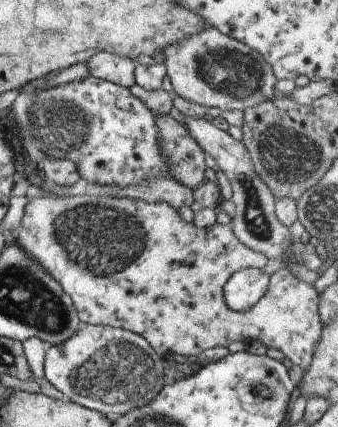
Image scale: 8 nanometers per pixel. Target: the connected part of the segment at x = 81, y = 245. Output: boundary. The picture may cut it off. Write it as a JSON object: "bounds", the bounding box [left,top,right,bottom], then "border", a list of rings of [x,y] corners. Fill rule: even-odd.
{"bounds":[16,195,322,369],"border":[[[74,195],[74,196],[56,196],[56,198],[50,198],[50,196],[38,196],[38,198],[31,198],[24,206],[23,215],[16,228],[16,244],[18,248],[30,256],[34,262],[38,262],[44,272],[54,278],[62,290],[70,296],[72,304],[74,304],[74,310],[76,310],[76,316],[79,318],[80,323],[88,323],[93,325],[111,326],[114,328],[121,328],[129,330],[130,332],[139,334],[147,340],[150,348],[154,349],[159,356],[164,356],[166,353],[174,353],[175,355],[181,354],[182,356],[196,356],[200,352],[209,352],[215,346],[227,347],[232,342],[249,342],[251,340],[258,340],[262,342],[267,348],[274,348],[281,352],[286,359],[286,363],[289,363],[298,368],[305,369],[312,360],[312,352],[314,352],[314,346],[320,338],[320,330],[322,324],[317,311],[318,294],[314,290],[312,284],[306,284],[298,280],[292,272],[290,272],[285,266],[278,268],[269,276],[269,281],[266,287],[264,296],[254,304],[250,306],[247,311],[234,312],[227,308],[227,304],[223,299],[223,286],[234,272],[240,269],[248,267],[254,267],[261,269],[266,266],[268,259],[258,252],[250,250],[247,246],[244,246],[234,234],[230,226],[224,226],[224,224],[214,223],[212,227],[198,228],[192,221],[186,222],[178,216],[178,211],[175,211],[169,204],[159,202],[158,204],[152,204],[145,200],[133,199],[130,197],[111,197],[110,195]]]}

